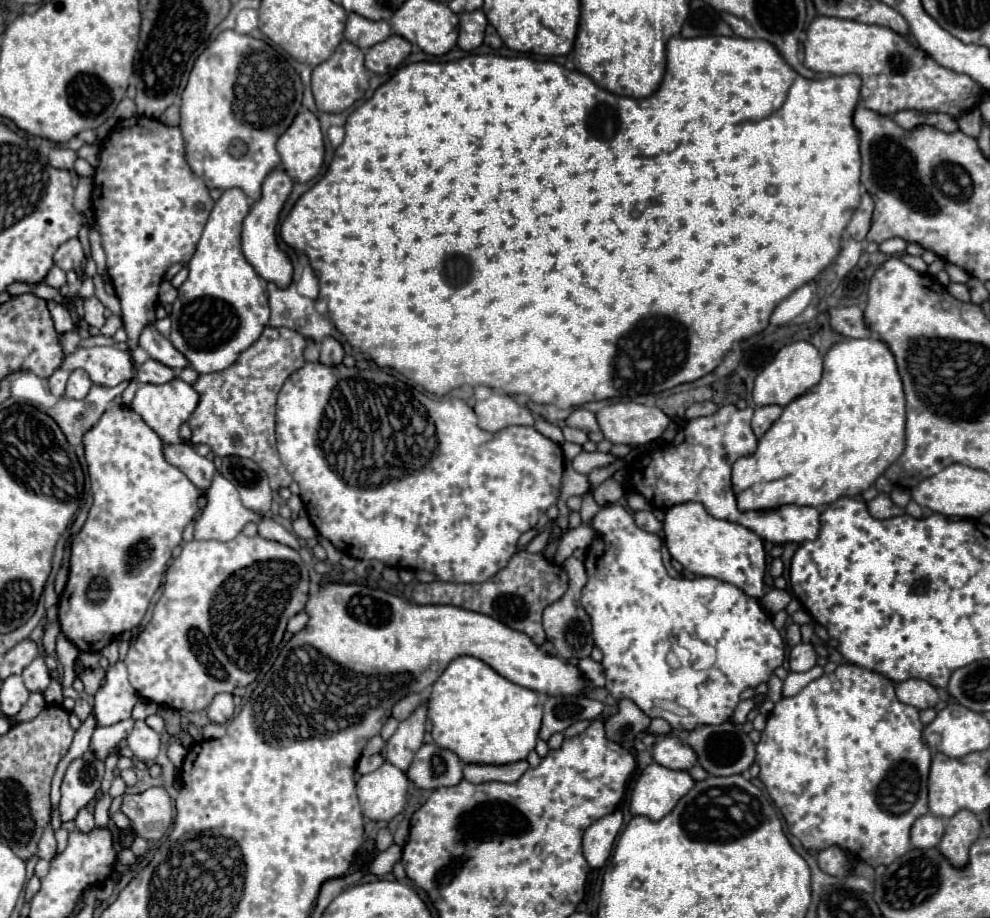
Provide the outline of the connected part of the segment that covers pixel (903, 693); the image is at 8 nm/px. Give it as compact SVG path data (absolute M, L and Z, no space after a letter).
M916 678L898 682L896 684L896 696L902 704L914 706L918 710L934 708L940 702L936 688L932 684L928 684L926 680L916 680Z

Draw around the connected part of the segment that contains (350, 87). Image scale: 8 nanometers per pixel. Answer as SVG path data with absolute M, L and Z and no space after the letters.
M344 40L326 62L318 64L312 70L312 94L318 110L322 112L338 114L352 108L356 100L364 96L366 88L368 88L368 70L364 68L364 52L348 40Z

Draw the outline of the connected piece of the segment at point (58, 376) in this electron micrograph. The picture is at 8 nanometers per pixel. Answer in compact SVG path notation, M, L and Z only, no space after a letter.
M58 368L58 370L48 378L48 382L50 382L50 392L52 392L54 396L58 396L58 398L64 396L64 388L66 388L68 376L70 376L70 372Z

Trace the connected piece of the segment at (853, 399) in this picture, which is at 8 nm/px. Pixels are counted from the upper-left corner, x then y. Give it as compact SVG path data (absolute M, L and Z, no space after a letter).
M850 338L834 344L828 354L824 356L824 372L822 380L818 386L796 400L792 400L782 416L772 424L772 428L758 440L758 448L752 456L738 458L732 466L732 486L738 498L738 508L740 510L768 510L768 508L778 508L782 504L798 504L798 506L822 506L822 504L832 504L834 500L842 496L858 496L864 490L868 490L876 478L902 454L904 450L904 426L906 426L906 400L904 400L904 388L902 388L902 378L898 374L898 366L894 360L894 354L890 352L888 344L880 338Z

